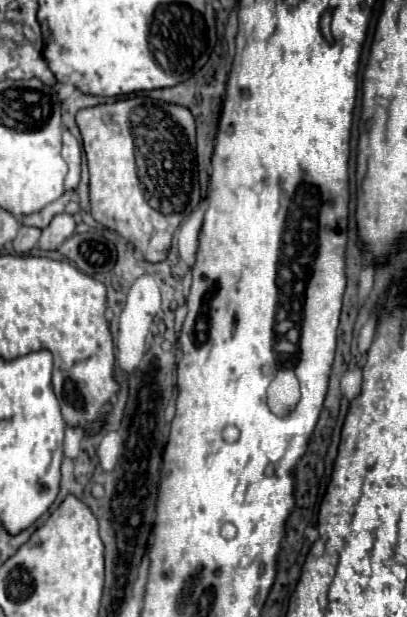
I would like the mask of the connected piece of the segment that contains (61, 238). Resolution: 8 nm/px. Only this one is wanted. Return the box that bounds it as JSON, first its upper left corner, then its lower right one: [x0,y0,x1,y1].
[39,212,77,250]

